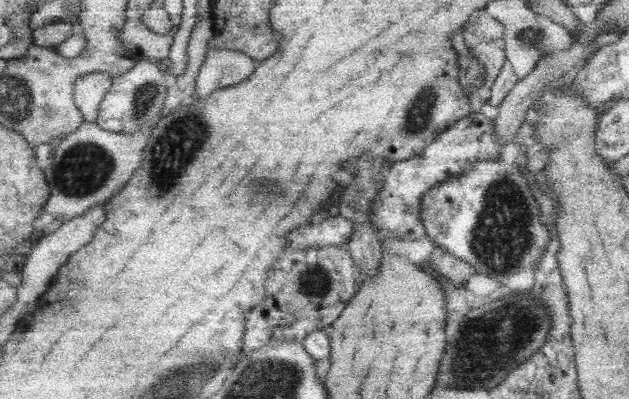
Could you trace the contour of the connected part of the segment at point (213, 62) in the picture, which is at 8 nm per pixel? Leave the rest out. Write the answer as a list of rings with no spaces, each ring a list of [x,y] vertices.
[[[217,47],[209,49],[197,80],[197,99],[207,100],[215,90],[248,80],[256,66],[257,61],[248,54]]]

